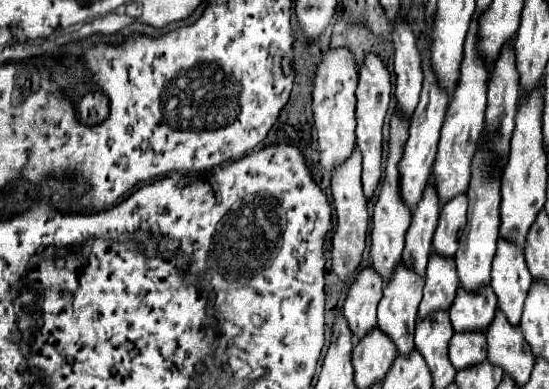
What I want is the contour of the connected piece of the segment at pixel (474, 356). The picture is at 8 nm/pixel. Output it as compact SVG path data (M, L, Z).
M455 332L449 342L449 360L455 370L479 364L487 358L485 332Z

